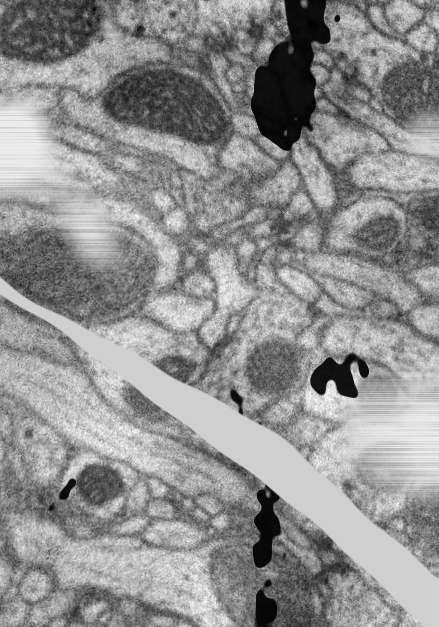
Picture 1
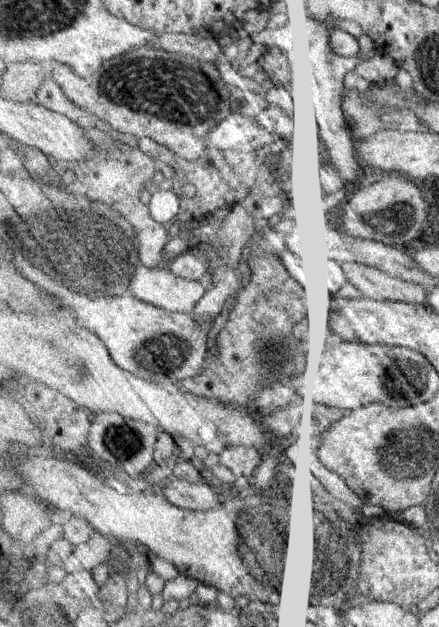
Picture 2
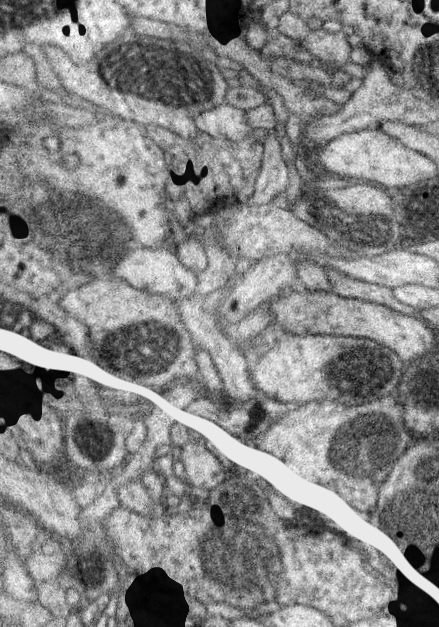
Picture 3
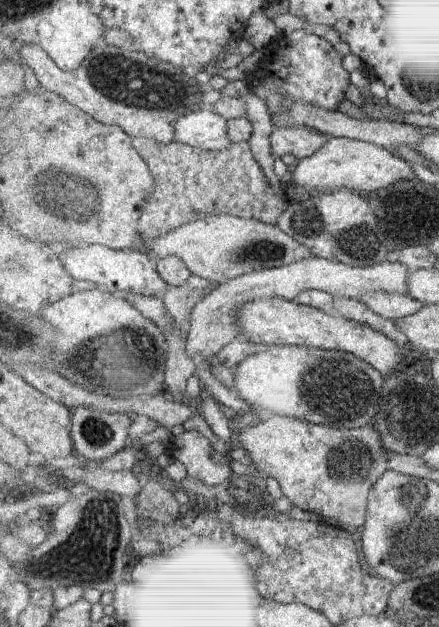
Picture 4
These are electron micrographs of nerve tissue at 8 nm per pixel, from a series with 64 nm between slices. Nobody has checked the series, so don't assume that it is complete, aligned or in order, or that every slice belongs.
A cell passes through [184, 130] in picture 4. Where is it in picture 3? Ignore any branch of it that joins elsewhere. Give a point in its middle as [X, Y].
[227, 122]

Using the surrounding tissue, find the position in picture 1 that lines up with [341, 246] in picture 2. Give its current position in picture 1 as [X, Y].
[317, 263]

